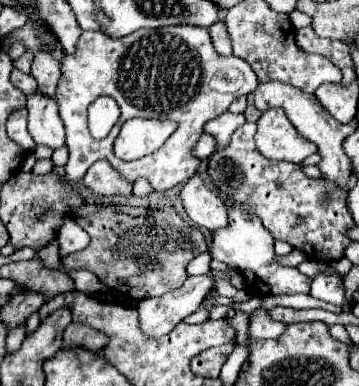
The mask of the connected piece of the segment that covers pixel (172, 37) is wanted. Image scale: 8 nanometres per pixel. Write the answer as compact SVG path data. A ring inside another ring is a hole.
M190 25L140 29L120 39L112 39L100 31L84 31L76 53L64 57L62 71L64 77L56 91L56 101L60 105L60 117L66 125L66 145L70 153L64 177L76 185L94 161L106 159L122 179L134 183L144 177L150 181L154 191L162 193L186 183L198 171L202 159L194 157L192 149L204 133L204 125L228 111L232 101L240 95L252 93L258 85L258 77L246 61L234 55L218 55L212 47L208 31ZM100 95L114 97L122 115L108 137L92 139L86 125L86 107ZM160 115L162 119L178 123L178 129L170 135L170 139L154 155L136 161L116 159L112 143L124 121L132 117L158 119Z

